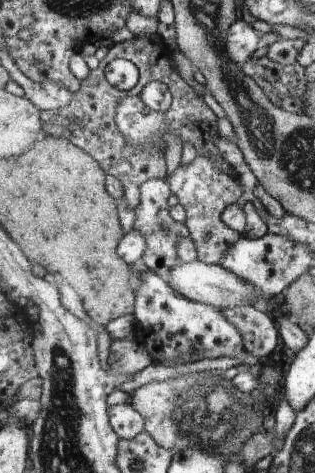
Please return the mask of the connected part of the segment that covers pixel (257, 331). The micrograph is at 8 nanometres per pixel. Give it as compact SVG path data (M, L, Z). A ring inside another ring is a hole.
M253 306L225 308L221 311L239 330L247 354L263 359L277 349L280 329L272 313L261 311Z

